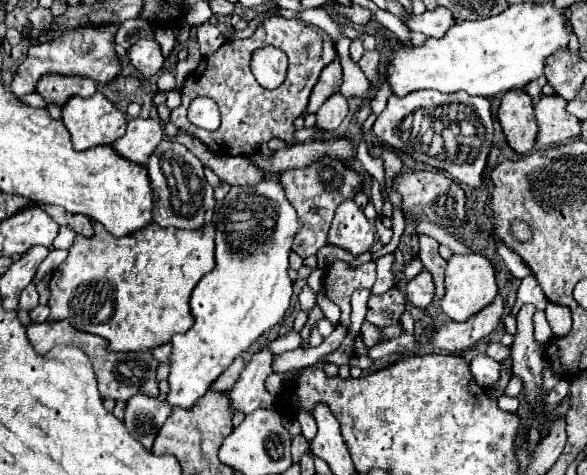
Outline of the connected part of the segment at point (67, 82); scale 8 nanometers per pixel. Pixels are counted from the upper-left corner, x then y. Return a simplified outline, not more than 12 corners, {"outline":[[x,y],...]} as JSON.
{"outline":[[45,75],[35,89],[47,105],[63,107],[73,95],[91,97],[97,83]]}

